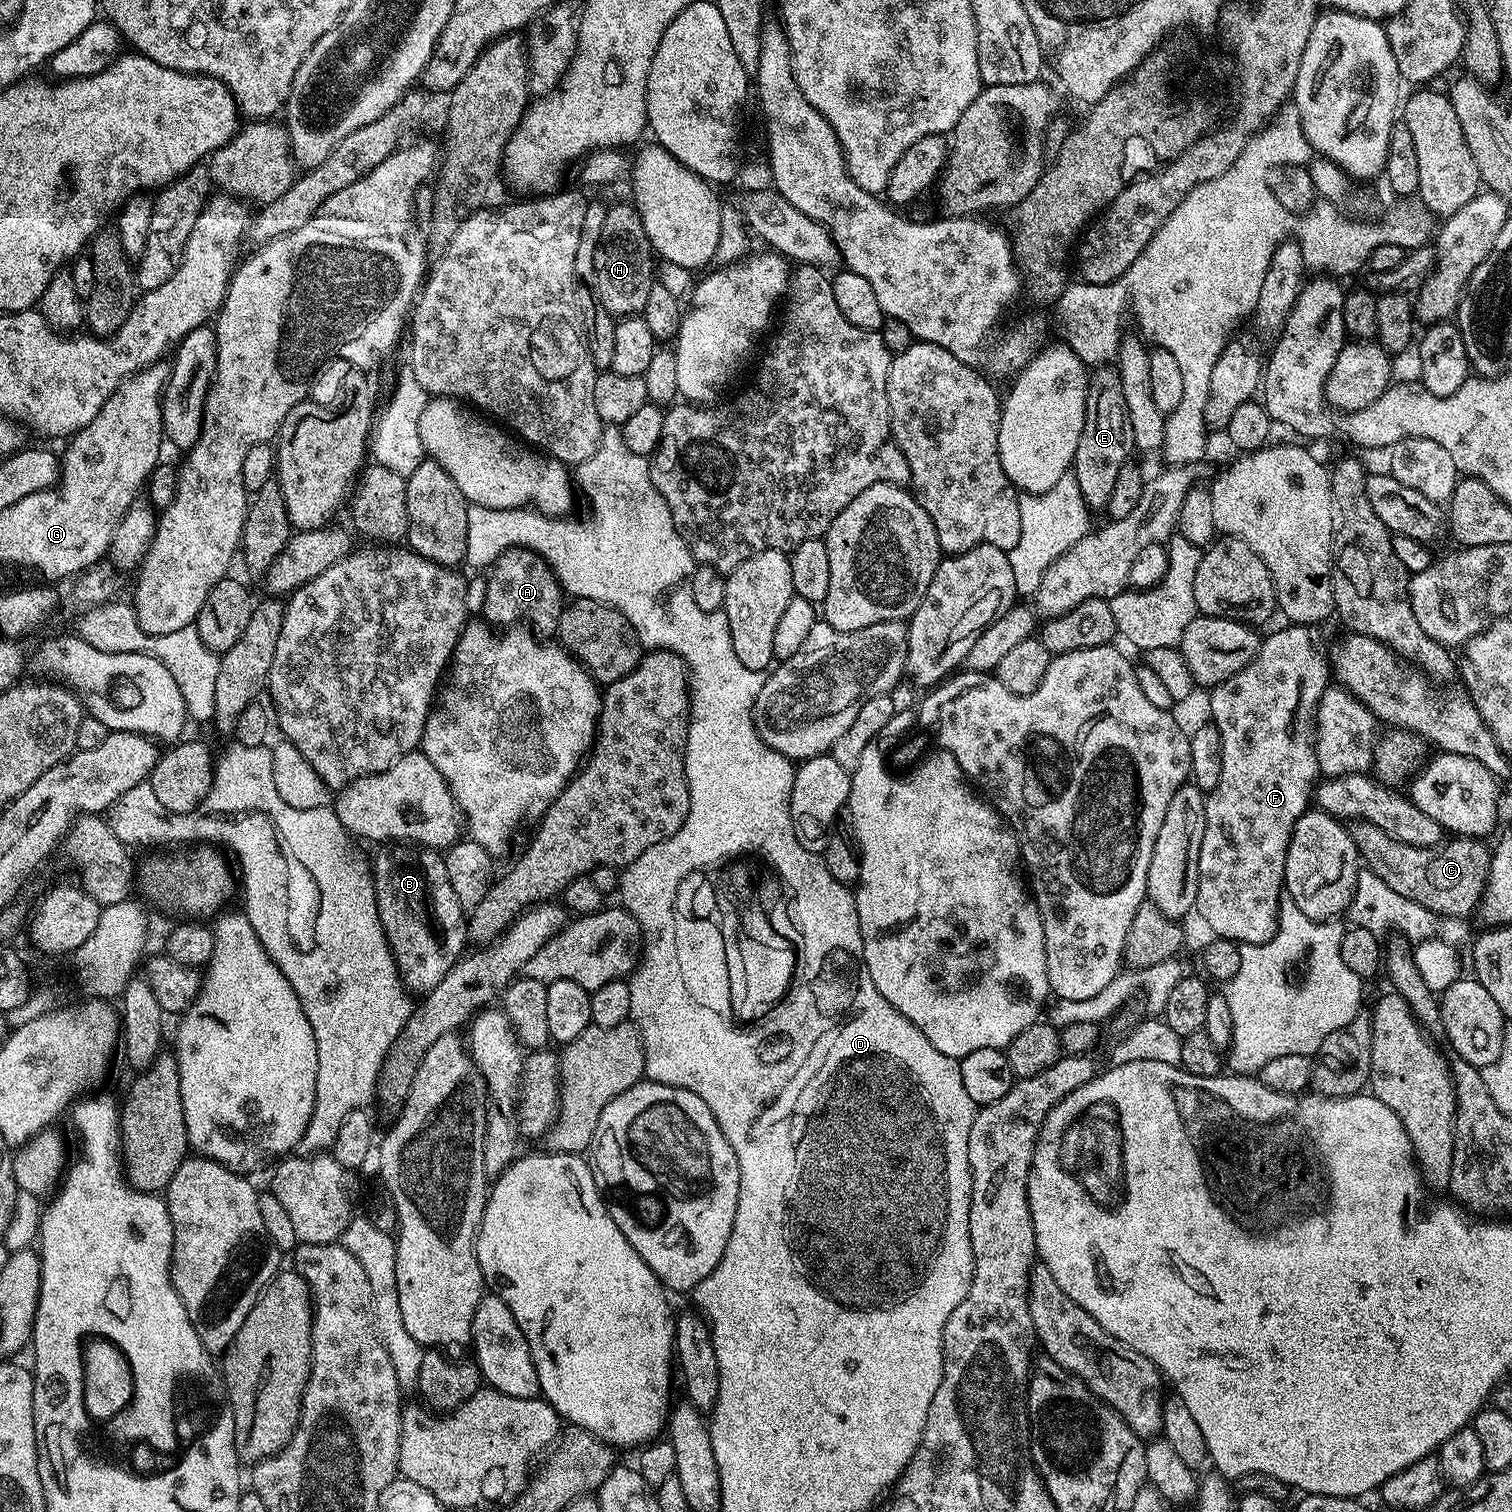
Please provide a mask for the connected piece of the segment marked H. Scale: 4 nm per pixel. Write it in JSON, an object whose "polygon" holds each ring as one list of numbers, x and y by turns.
{"polygon":[[609,205,605,209,599,246,595,250,595,294,599,304,613,319,621,320,643,313,650,286,654,282,655,263,652,245,646,238,642,218,635,205]]}

